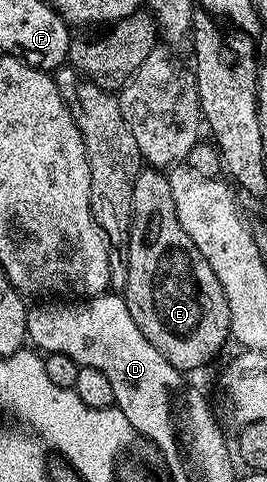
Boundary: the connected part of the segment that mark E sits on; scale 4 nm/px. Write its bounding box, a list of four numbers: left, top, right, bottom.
[124,168,230,372]

